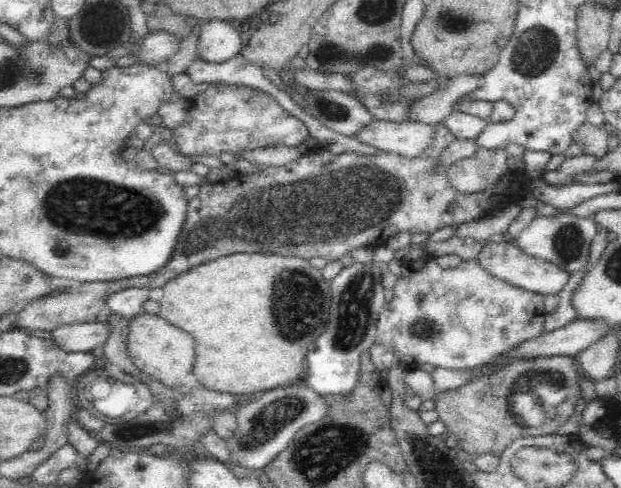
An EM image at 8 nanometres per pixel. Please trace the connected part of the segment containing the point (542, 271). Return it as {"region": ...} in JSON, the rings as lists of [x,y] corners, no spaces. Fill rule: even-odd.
{"region":[[[506,240],[505,243],[490,243],[482,246],[482,251],[480,251],[477,258],[479,259],[479,264],[498,280],[506,281],[509,285],[514,285],[531,293],[538,293],[544,297],[553,294],[559,295],[560,291],[570,281],[570,272],[552,262],[546,262],[520,252],[520,248],[512,240]]]}

